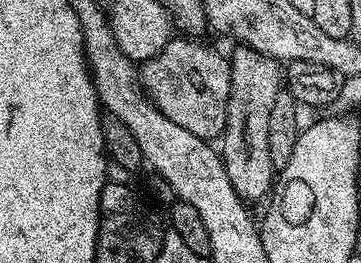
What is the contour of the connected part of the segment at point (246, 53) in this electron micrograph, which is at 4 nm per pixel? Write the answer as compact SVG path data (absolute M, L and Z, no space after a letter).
M238 45L236 49L229 64L233 87L229 93L225 132L219 142L219 153L235 192L246 203L253 204L265 193L266 197L275 186L275 171L271 164L271 152L267 148L267 131L275 96L279 96L283 88L283 66L276 58L258 54L250 46Z

